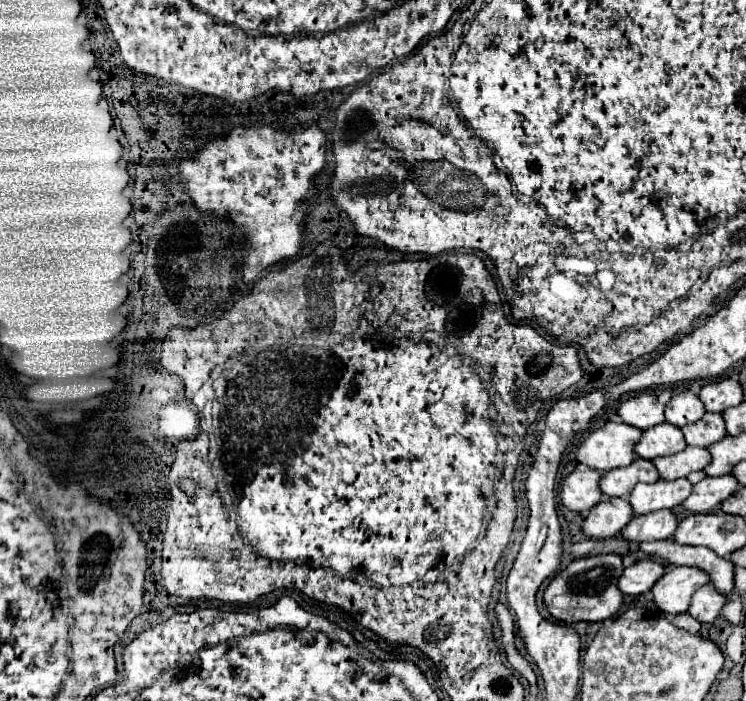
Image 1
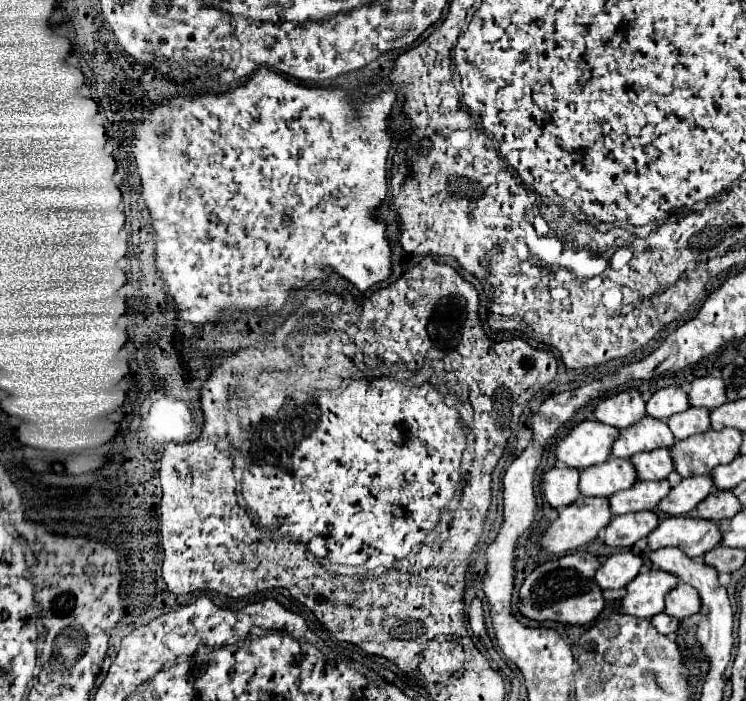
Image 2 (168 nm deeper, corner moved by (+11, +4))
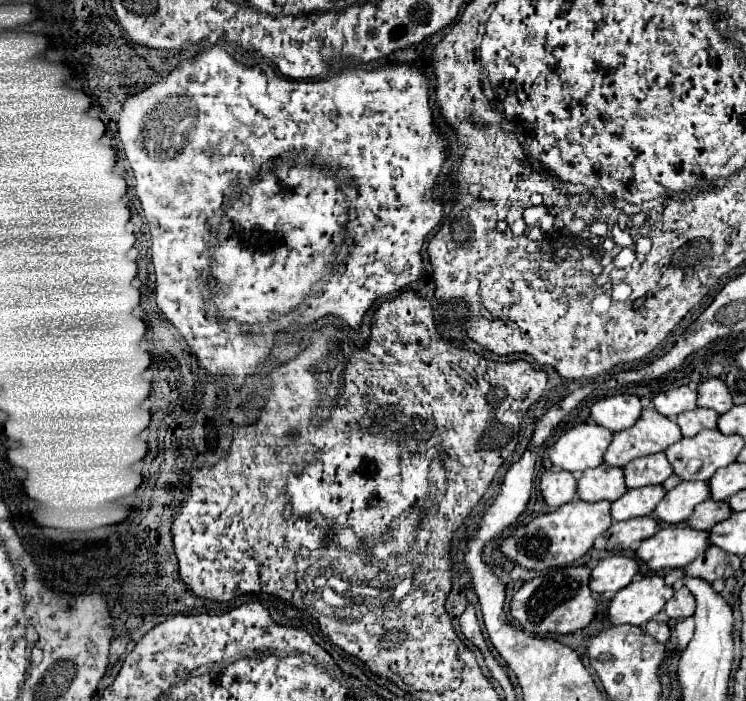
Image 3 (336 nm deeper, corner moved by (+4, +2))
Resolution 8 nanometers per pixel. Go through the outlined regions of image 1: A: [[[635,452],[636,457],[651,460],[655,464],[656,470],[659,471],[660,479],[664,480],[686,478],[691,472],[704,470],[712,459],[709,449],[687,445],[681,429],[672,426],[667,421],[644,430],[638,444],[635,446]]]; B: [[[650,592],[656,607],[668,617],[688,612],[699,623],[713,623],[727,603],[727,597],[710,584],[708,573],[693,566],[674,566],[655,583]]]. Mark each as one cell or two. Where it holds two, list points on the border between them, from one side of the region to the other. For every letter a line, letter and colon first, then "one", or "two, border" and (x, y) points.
A: two, border (687, 445), (680, 451), (657, 456), (652, 461)
B: two, border (709, 583), (705, 583), (694, 593), (687, 606), (688, 611)

